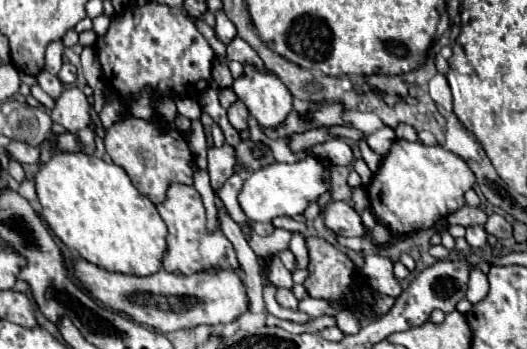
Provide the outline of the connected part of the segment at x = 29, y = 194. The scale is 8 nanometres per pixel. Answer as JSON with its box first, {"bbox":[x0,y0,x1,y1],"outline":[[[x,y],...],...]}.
{"bbox":[17,179,40,208],"outline":[[[25,179],[17,188],[17,192],[21,194],[24,198],[29,200],[31,202],[31,205],[35,208],[40,206],[36,194],[36,189],[35,189],[35,181],[34,179],[27,180]]]}

